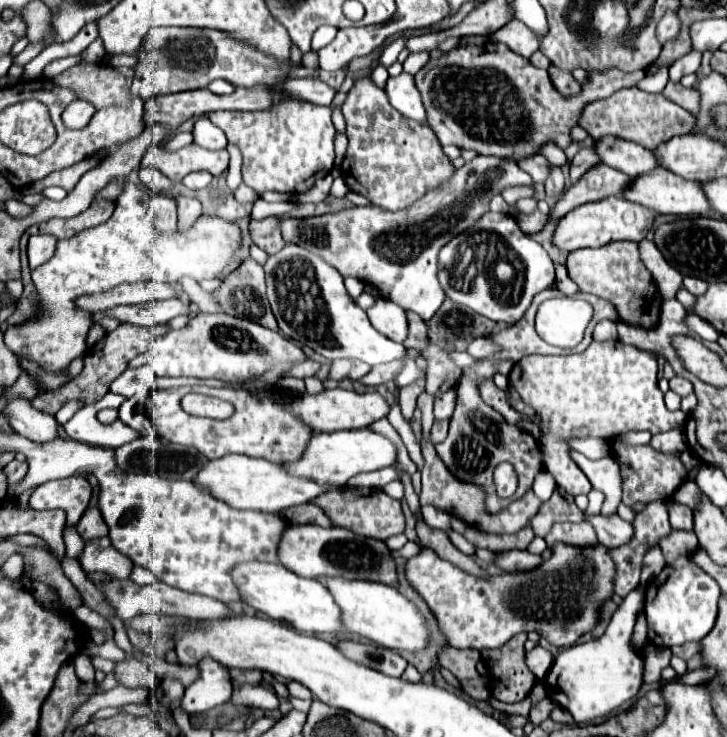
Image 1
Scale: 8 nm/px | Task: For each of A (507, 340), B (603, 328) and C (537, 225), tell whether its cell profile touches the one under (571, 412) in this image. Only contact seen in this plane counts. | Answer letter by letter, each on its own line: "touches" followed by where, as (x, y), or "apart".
A: touches (554, 355)
B: touches (604, 340)
C: apart

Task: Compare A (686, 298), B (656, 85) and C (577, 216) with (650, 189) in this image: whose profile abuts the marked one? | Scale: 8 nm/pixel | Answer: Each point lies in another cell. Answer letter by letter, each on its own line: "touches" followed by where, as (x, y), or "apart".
A: apart
B: apart
C: touches (641, 204)

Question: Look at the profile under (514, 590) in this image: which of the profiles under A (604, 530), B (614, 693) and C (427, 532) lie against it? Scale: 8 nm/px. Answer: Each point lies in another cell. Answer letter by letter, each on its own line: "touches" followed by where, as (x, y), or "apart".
A: touches (604, 545)
B: touches (566, 646)
C: touches (453, 563)

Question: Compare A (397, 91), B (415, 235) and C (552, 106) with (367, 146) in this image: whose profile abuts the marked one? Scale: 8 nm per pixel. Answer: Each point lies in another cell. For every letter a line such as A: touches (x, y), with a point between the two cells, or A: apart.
A: touches (401, 113)
B: touches (416, 200)
C: touches (435, 134)

